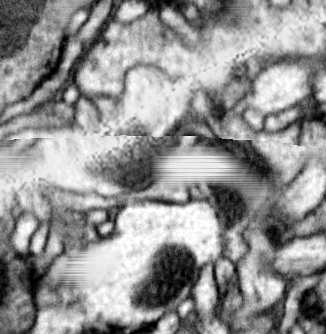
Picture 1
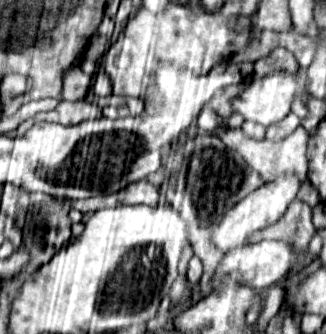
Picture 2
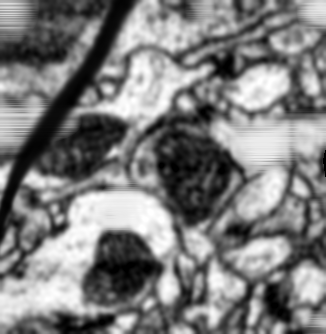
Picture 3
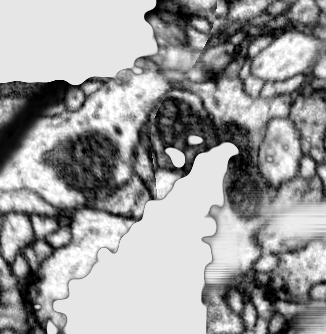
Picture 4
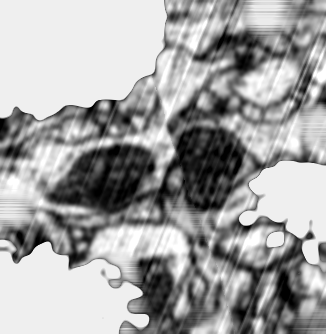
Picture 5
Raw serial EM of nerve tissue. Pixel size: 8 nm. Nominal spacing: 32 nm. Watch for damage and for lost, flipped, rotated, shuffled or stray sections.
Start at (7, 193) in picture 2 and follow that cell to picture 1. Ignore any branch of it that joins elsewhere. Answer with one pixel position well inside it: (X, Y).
(75, 245)

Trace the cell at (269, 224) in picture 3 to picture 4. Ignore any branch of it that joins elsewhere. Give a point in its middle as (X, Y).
(304, 192)

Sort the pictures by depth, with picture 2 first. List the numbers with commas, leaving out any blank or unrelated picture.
2, 5, 3, 1, 4

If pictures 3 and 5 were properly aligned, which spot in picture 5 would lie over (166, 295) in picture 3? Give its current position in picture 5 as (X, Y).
(179, 317)

